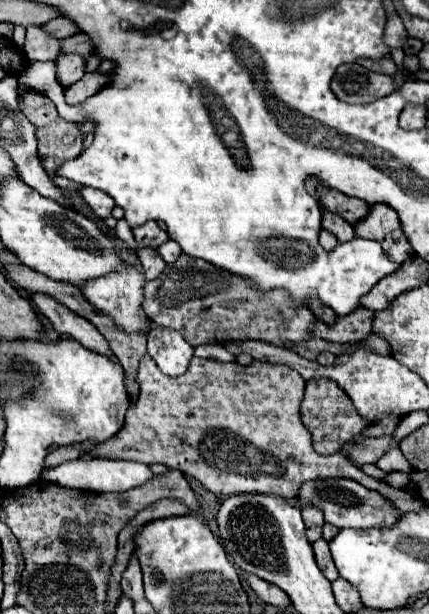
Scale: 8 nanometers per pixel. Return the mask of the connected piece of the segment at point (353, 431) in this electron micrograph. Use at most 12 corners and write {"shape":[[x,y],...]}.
{"shape":[[309,379],[301,421],[321,455],[337,453],[367,421],[329,379]]}

